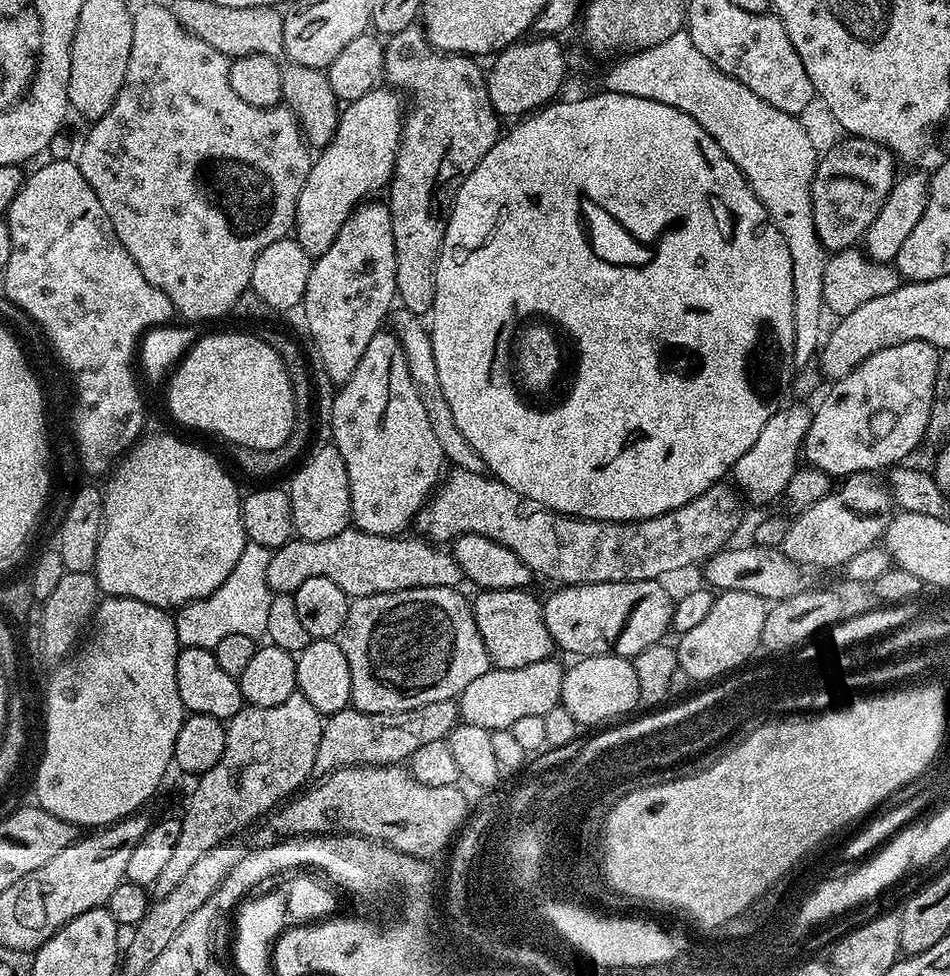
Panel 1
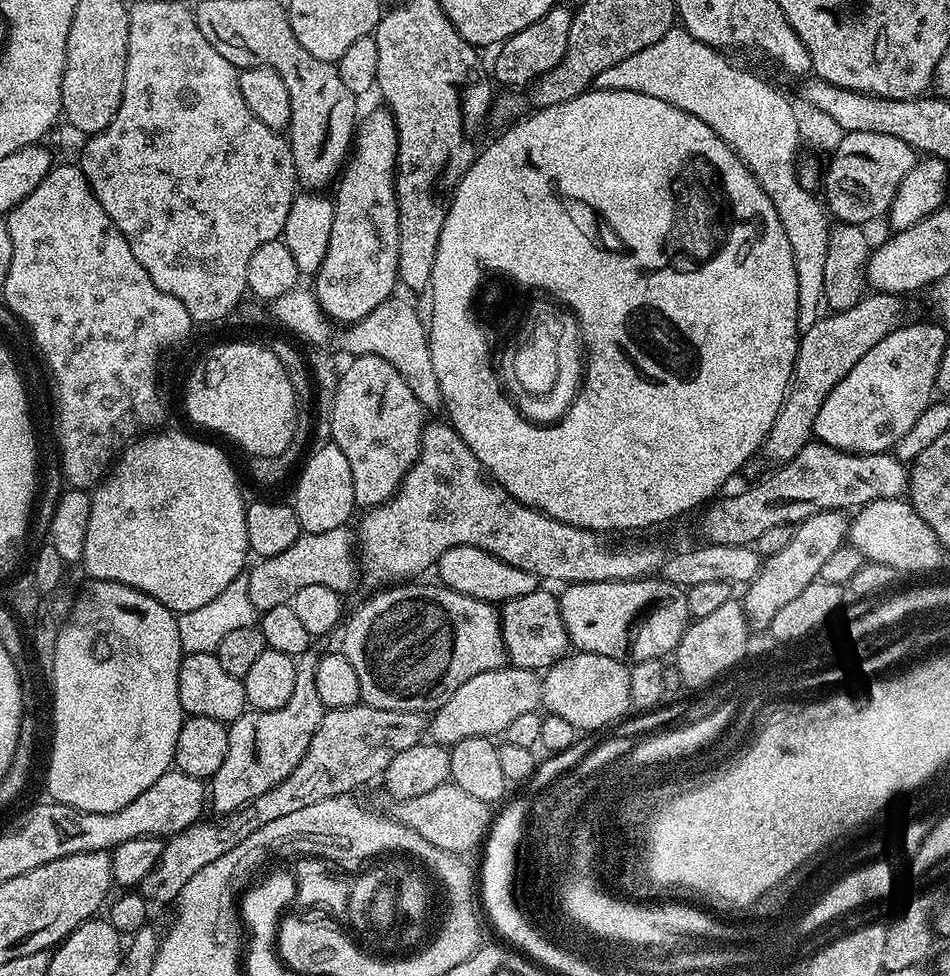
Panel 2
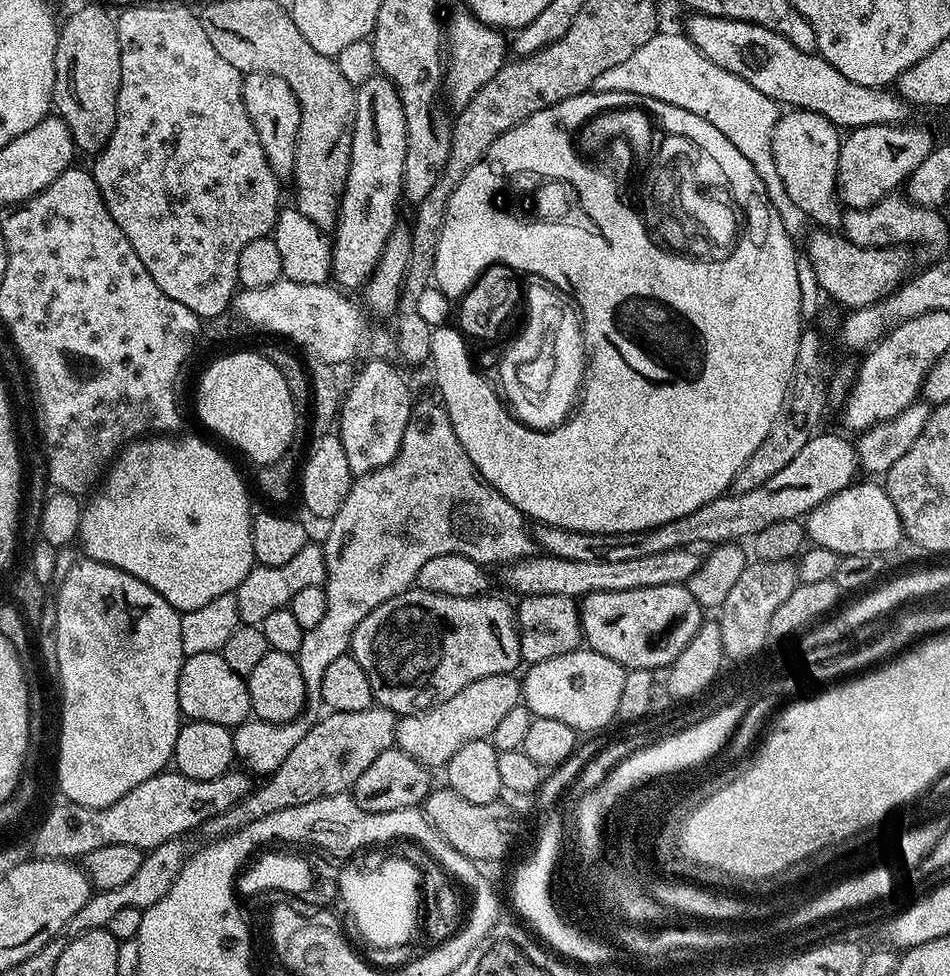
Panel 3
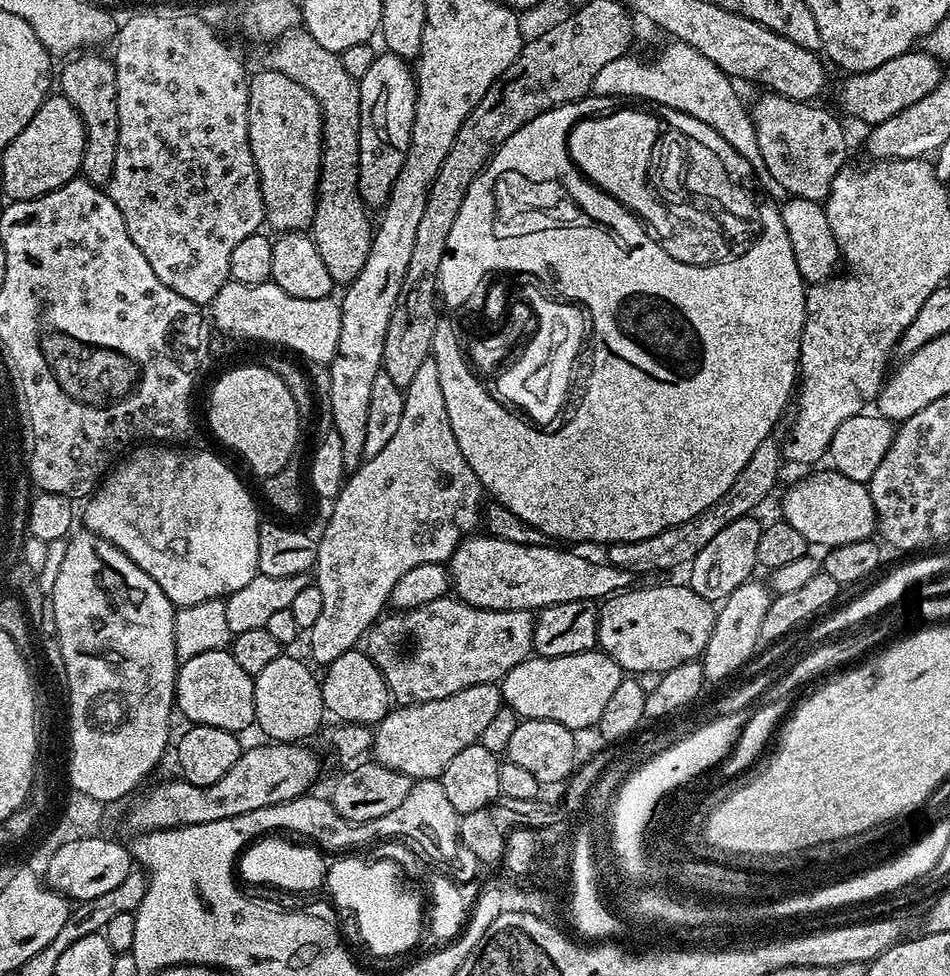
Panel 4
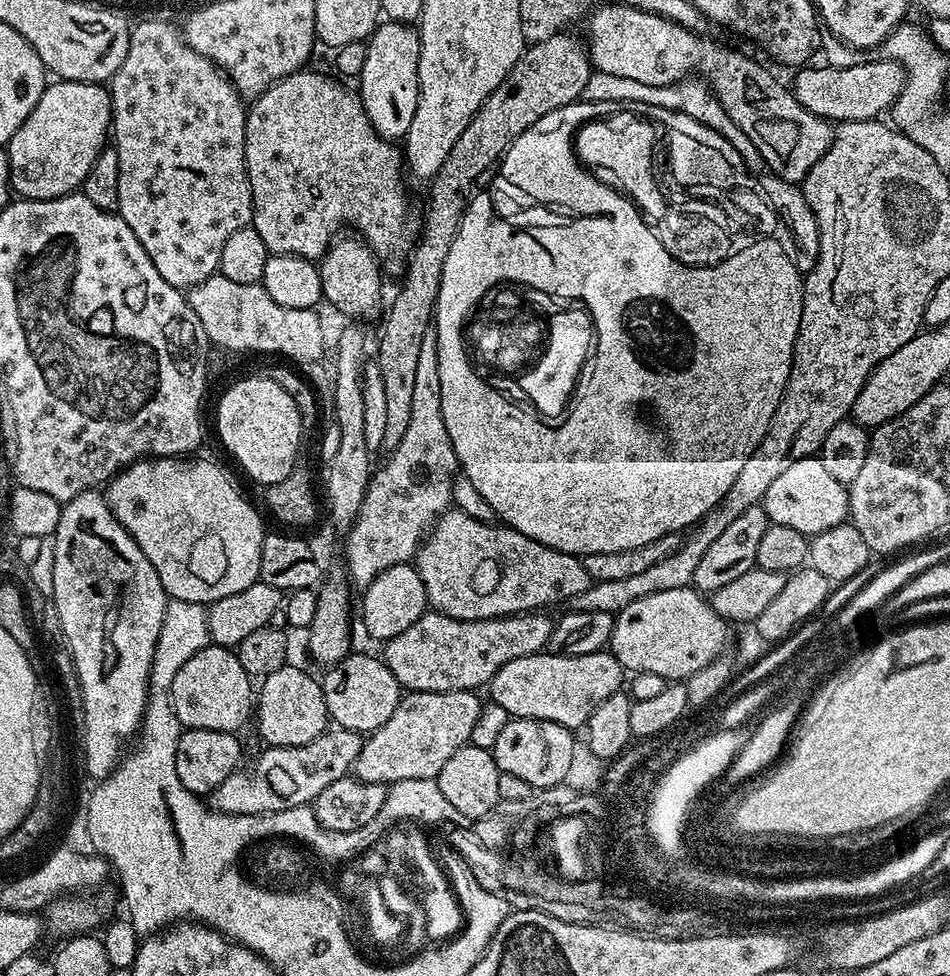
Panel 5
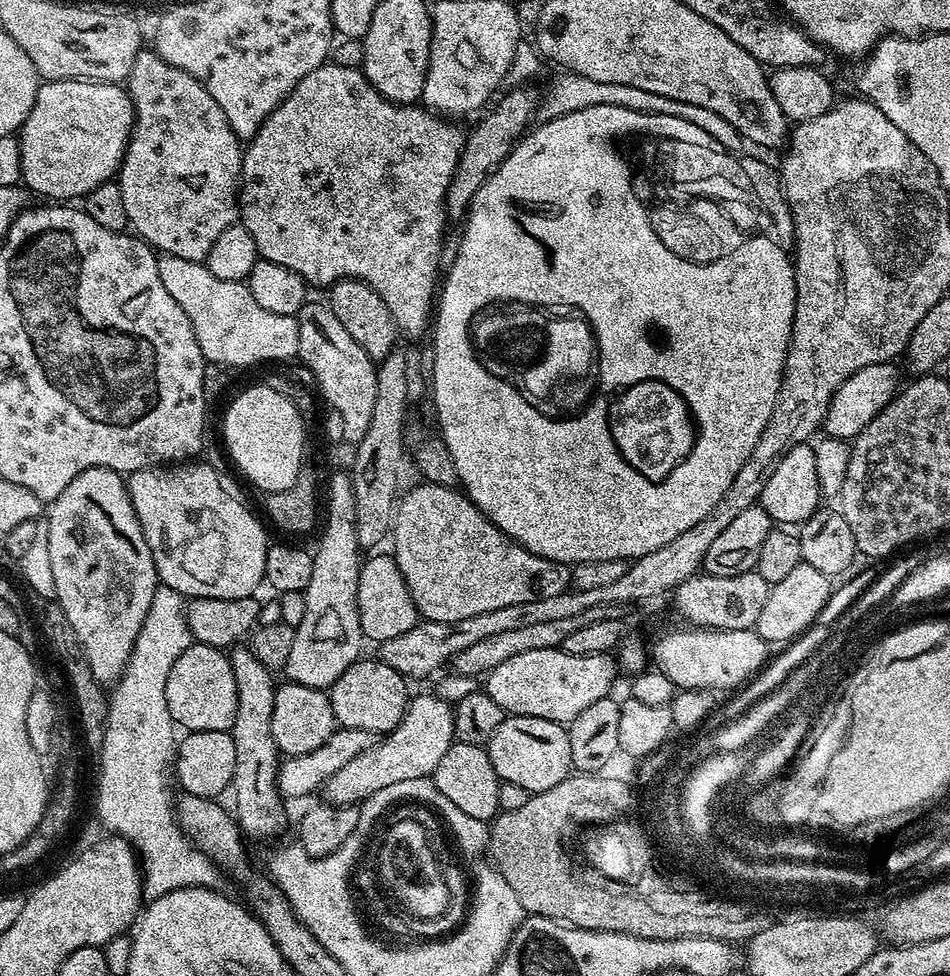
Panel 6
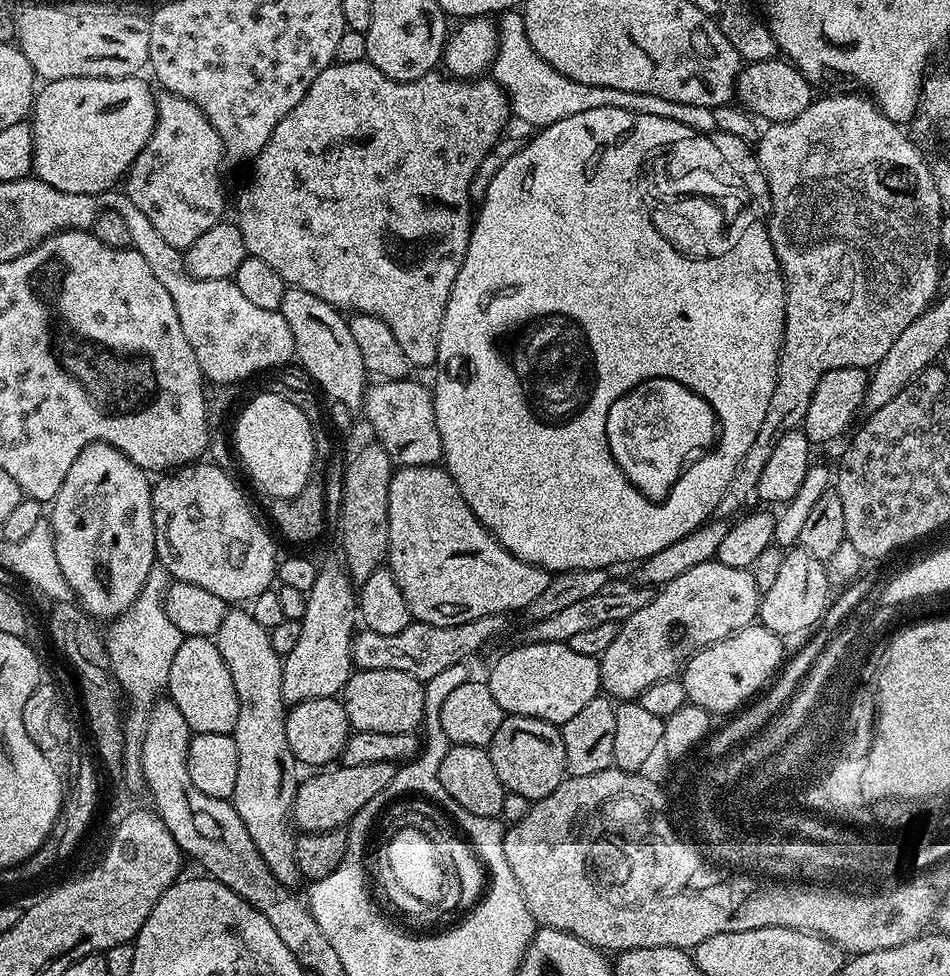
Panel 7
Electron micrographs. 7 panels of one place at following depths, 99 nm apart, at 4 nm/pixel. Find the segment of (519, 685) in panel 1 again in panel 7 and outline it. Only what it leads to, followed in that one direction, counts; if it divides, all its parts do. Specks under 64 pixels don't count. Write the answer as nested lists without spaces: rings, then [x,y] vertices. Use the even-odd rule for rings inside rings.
[[[366,762],[362,766],[332,766],[320,770],[317,776],[299,781],[296,797],[292,803],[291,819],[301,833],[325,832],[331,828],[344,828],[390,782],[396,777],[397,765],[386,762]]]

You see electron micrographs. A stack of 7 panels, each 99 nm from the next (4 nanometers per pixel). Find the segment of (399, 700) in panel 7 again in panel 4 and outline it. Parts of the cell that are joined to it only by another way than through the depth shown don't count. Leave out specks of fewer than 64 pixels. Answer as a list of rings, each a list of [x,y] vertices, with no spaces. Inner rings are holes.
[[[353,650],[342,654],[342,658],[334,658],[334,662],[326,665],[323,672],[320,689],[324,706],[331,715],[333,712],[337,716],[337,721],[375,726],[388,715],[394,697],[386,686],[386,678],[382,678],[382,670],[378,670],[367,651]]]

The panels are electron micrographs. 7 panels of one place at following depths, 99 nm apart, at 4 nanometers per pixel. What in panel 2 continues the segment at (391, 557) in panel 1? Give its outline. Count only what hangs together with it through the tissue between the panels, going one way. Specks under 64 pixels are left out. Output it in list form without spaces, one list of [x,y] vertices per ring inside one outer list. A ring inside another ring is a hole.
[[[348,526],[321,533],[304,532],[296,539],[294,546],[282,550],[282,554],[265,556],[257,559],[255,563],[247,569],[246,575],[250,586],[250,602],[254,602],[257,613],[289,603],[294,594],[302,590],[302,586],[330,586],[330,590],[347,594],[356,580],[356,574],[358,576],[354,532]]]

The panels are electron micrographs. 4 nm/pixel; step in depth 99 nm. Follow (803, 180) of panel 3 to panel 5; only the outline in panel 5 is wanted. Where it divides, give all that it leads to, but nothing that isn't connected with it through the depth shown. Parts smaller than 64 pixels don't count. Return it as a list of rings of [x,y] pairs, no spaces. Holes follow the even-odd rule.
[[[612,2],[596,9],[589,18],[586,47],[589,59],[597,71],[620,78],[631,78],[634,82],[645,83],[646,86],[676,84],[689,74],[703,74],[718,102],[722,102],[722,110],[730,114],[734,126],[738,126],[738,130],[742,130],[742,134],[746,134],[746,138],[750,138],[750,142],[758,146],[767,171],[786,182],[799,185],[814,166],[814,162],[818,162],[818,158],[822,158],[822,154],[826,154],[831,146],[833,125],[820,116],[810,114],[810,110],[806,110],[806,106],[802,106],[798,98],[794,98],[791,87],[784,85],[783,88],[758,61],[751,60],[746,53],[735,52],[732,48],[716,48],[714,41],[704,39],[708,38],[662,15]]]

